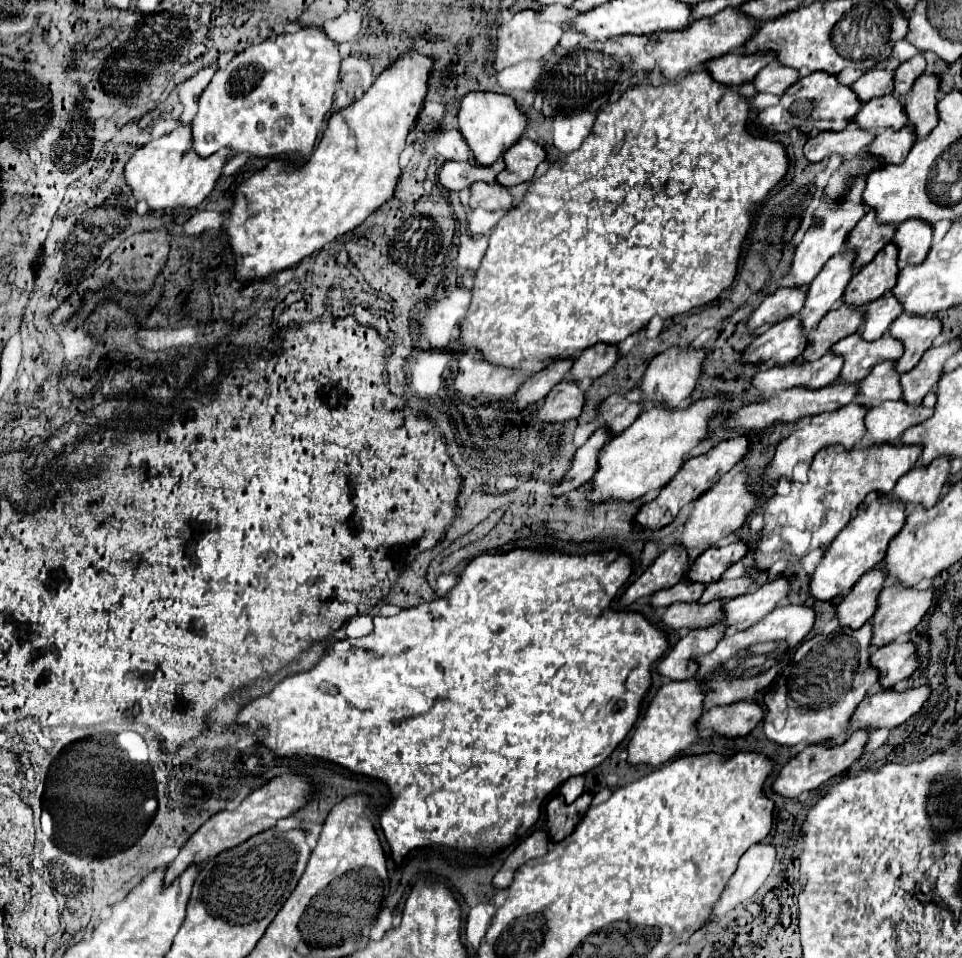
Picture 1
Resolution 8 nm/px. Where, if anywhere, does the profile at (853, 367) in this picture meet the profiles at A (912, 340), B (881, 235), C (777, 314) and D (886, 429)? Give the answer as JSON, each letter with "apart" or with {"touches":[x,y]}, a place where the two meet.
{"A":{"touches":[900,341]},"B":"apart","C":"apart","D":"apart"}

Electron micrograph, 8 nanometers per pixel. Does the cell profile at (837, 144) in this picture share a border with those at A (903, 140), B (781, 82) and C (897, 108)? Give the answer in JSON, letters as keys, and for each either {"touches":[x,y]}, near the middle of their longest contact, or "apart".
{"A":{"touches":[872,140]},"B":"apart","C":{"touches":[862,128]}}

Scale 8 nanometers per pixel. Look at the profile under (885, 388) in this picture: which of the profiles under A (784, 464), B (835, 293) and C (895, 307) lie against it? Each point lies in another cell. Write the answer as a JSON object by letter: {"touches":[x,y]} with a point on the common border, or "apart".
{"A":{"touches":[863,404]},"B":"apart","C":"apart"}

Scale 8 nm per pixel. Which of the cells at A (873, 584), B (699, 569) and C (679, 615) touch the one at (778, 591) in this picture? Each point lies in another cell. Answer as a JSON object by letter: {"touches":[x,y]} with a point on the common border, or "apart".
{"A":"apart","B":"apart","C":{"touches":[723,611]}}

